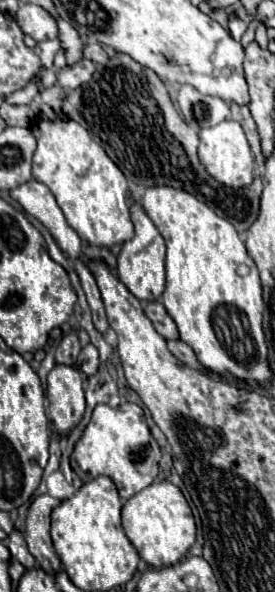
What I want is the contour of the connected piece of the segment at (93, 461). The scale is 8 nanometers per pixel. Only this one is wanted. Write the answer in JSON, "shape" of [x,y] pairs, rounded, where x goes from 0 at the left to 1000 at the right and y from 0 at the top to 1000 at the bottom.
{"shape":[[[440,681],[425,688],[353,684],[338,691],[324,718],[280,742],[258,765],[258,792],[287,802],[302,816],[338,813],[360,802],[389,802],[425,819],[433,840],[447,846],[564,813],[578,799],[578,779],[578,752],[527,715],[520,691],[491,681]]]}

